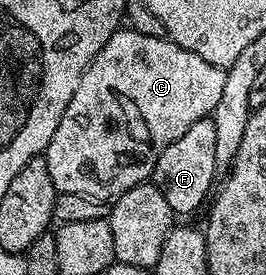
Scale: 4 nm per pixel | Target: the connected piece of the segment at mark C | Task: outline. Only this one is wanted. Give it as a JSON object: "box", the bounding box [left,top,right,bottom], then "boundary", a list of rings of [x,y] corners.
{"box":[44,30,225,200],"boundary":[[[129,30],[114,32],[84,70],[80,86],[76,86],[76,94],[72,94],[72,102],[68,102],[64,118],[60,118],[60,126],[56,126],[56,134],[52,134],[52,142],[46,147],[44,155],[55,193],[71,192],[106,200],[121,196],[132,186],[147,183],[162,151],[194,123],[214,113],[224,91],[225,77],[223,69],[204,62],[200,54],[184,50],[184,46],[166,36],[152,38]]]}

